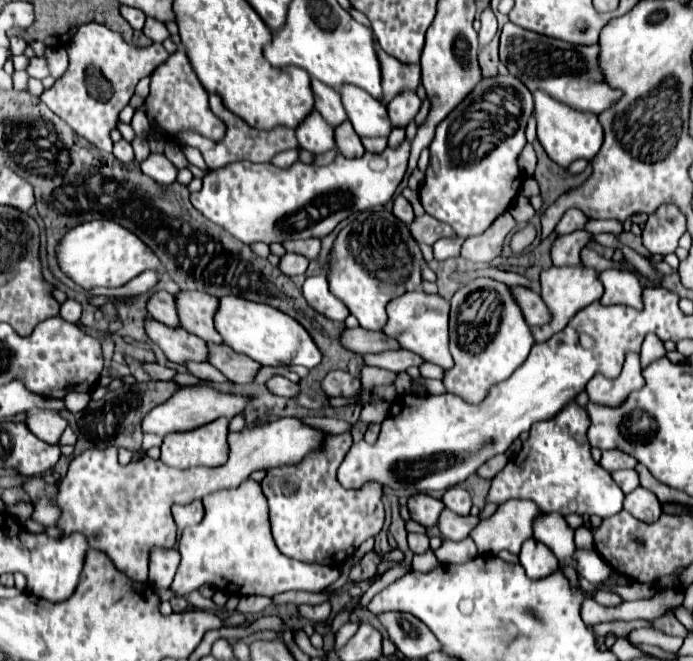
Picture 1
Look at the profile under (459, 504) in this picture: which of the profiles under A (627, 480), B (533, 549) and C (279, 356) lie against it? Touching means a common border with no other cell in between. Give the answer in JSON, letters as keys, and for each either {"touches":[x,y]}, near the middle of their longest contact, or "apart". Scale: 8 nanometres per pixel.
{"A":"apart","B":"apart","C":"apart"}

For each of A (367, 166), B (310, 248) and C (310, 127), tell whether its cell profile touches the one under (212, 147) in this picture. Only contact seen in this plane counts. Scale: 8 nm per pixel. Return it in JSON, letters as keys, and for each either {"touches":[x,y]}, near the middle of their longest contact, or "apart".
{"A":{"touches":[239,160]},"B":"apart","C":{"touches":[297,139]}}

